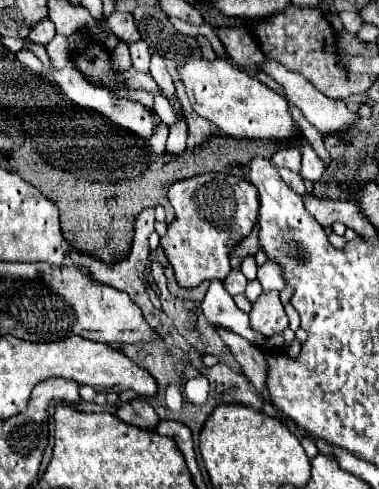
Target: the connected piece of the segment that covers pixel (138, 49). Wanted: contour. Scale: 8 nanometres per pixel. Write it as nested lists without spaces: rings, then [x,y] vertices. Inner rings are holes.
[[[144,40],[132,42],[132,44],[128,44],[128,46],[130,46],[132,68],[135,68],[139,72],[148,72],[148,66],[150,66],[150,56],[152,56],[150,46],[148,46]]]

